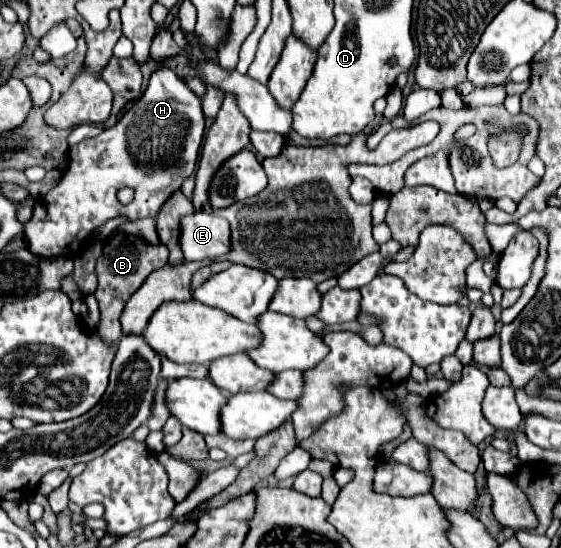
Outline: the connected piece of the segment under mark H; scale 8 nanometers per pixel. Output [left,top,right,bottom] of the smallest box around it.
[25,65,205,259]

